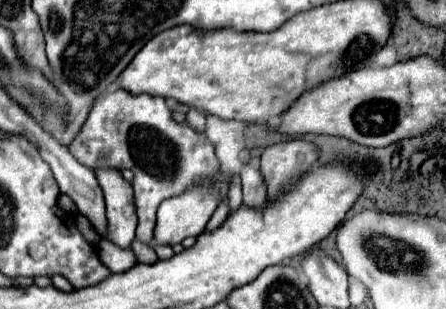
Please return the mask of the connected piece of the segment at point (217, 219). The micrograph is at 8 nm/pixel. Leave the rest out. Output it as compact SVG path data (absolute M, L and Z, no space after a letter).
M224 197L222 202L219 204L218 208L213 213L211 219L209 220L205 231L213 231L220 227L220 225L225 221L228 216L228 198Z

